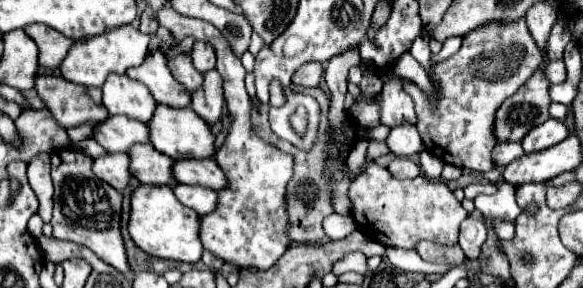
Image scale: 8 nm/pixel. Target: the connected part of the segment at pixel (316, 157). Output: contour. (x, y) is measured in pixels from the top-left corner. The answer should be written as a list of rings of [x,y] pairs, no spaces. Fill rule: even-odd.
[[[307,89],[307,95],[315,97],[319,107],[321,107],[321,123],[319,123],[319,131],[317,131],[317,143],[309,149],[309,151],[301,151],[297,147],[293,147],[291,143],[281,143],[281,139],[277,139],[267,123],[267,109],[265,105],[261,105],[257,99],[253,101],[253,129],[257,131],[257,135],[261,135],[261,139],[277,145],[281,151],[285,153],[295,153],[295,173],[289,181],[287,187],[287,207],[289,207],[289,219],[291,219],[291,227],[289,227],[289,237],[293,243],[297,245],[321,245],[325,243],[325,231],[321,227],[321,221],[333,213],[331,207],[331,199],[329,199],[329,181],[323,175],[325,171],[325,143],[329,139],[329,119],[327,119],[327,111],[329,111],[329,99],[323,93],[323,89]]]

